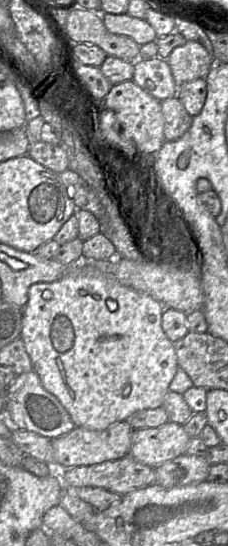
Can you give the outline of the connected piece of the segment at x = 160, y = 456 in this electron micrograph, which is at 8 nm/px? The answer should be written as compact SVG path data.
M170 421L155 428L133 429L128 455L156 468L185 454L190 439L183 425Z

